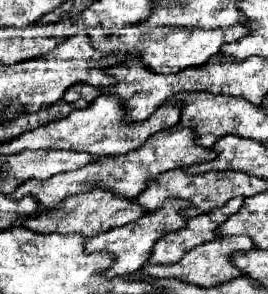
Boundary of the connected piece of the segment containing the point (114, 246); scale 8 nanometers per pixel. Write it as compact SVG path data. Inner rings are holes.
M167 200L161 208L145 214L143 218L139 218L133 224L121 226L121 228L113 228L111 232L103 232L97 234L93 238L85 240L85 250L87 252L109 252L113 256L113 268L109 268L109 276L129 276L135 274L149 258L149 252L153 248L153 244L165 234L165 232L173 232L185 226L185 218L179 214L183 202L181 200Z

